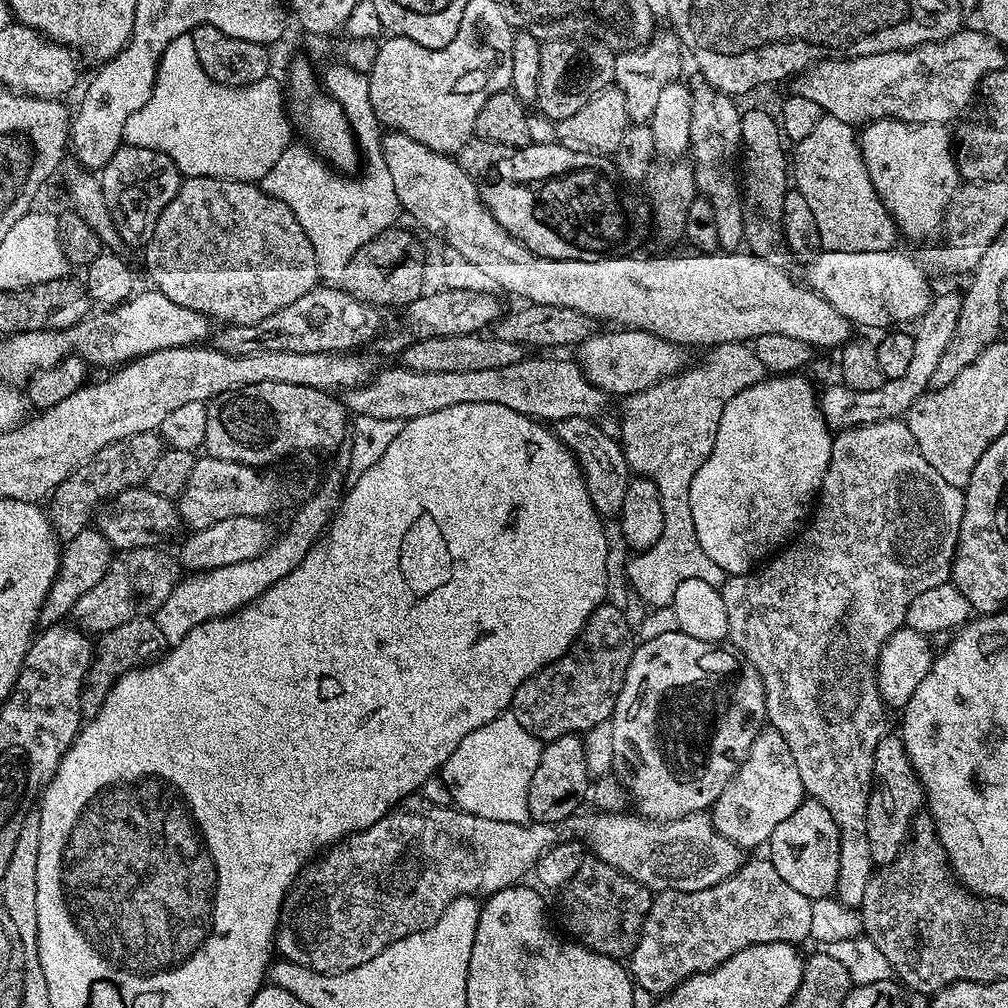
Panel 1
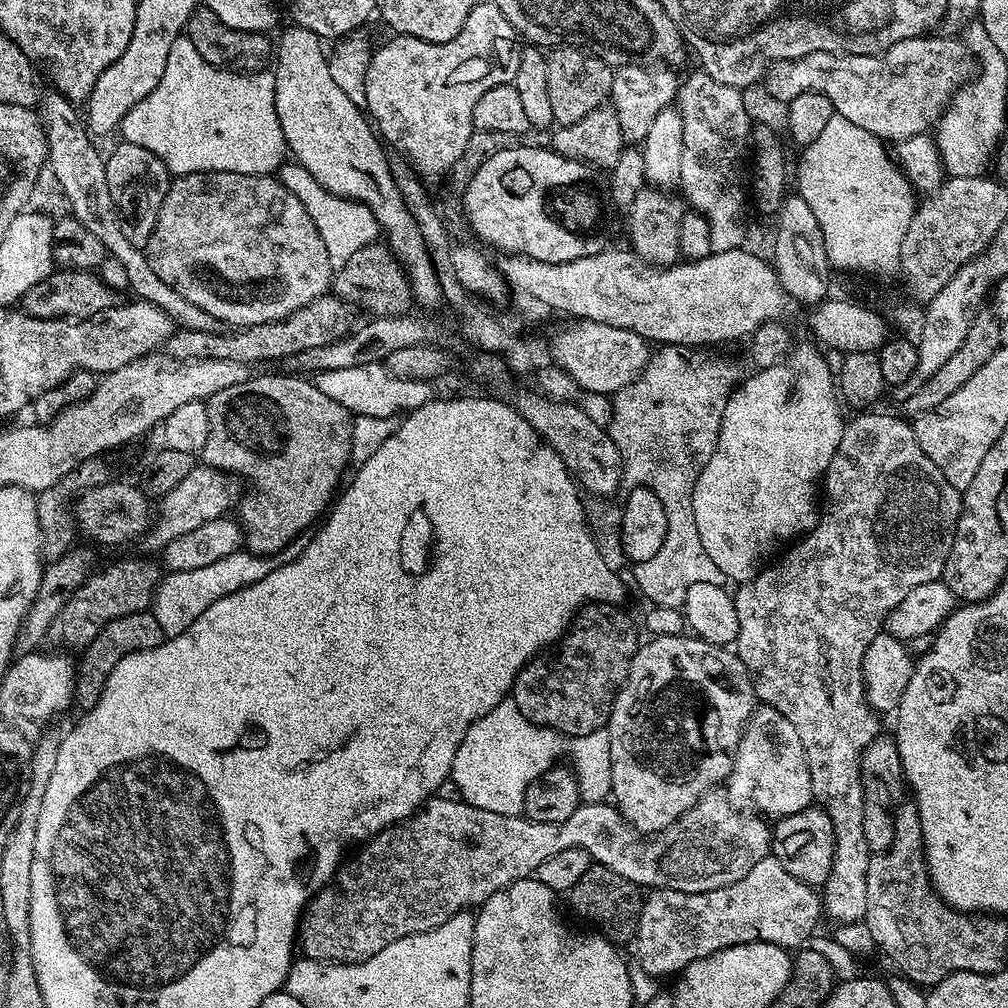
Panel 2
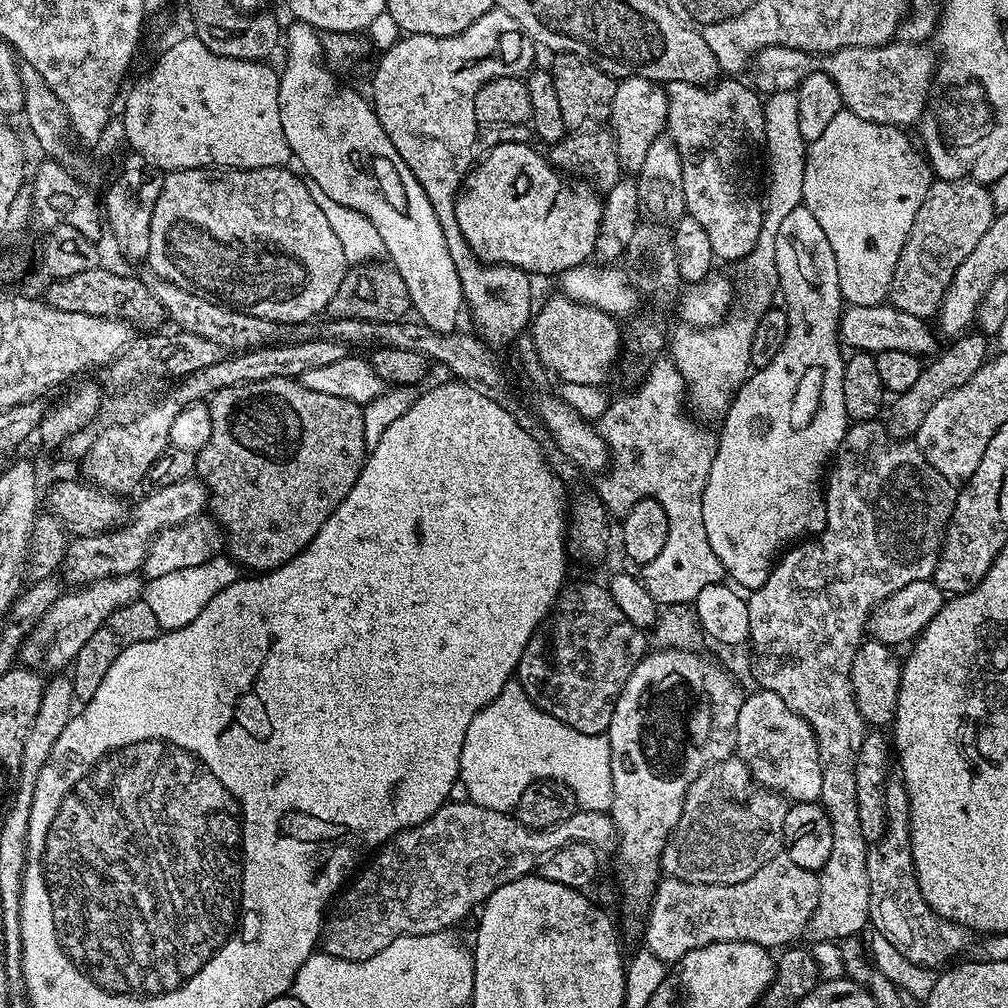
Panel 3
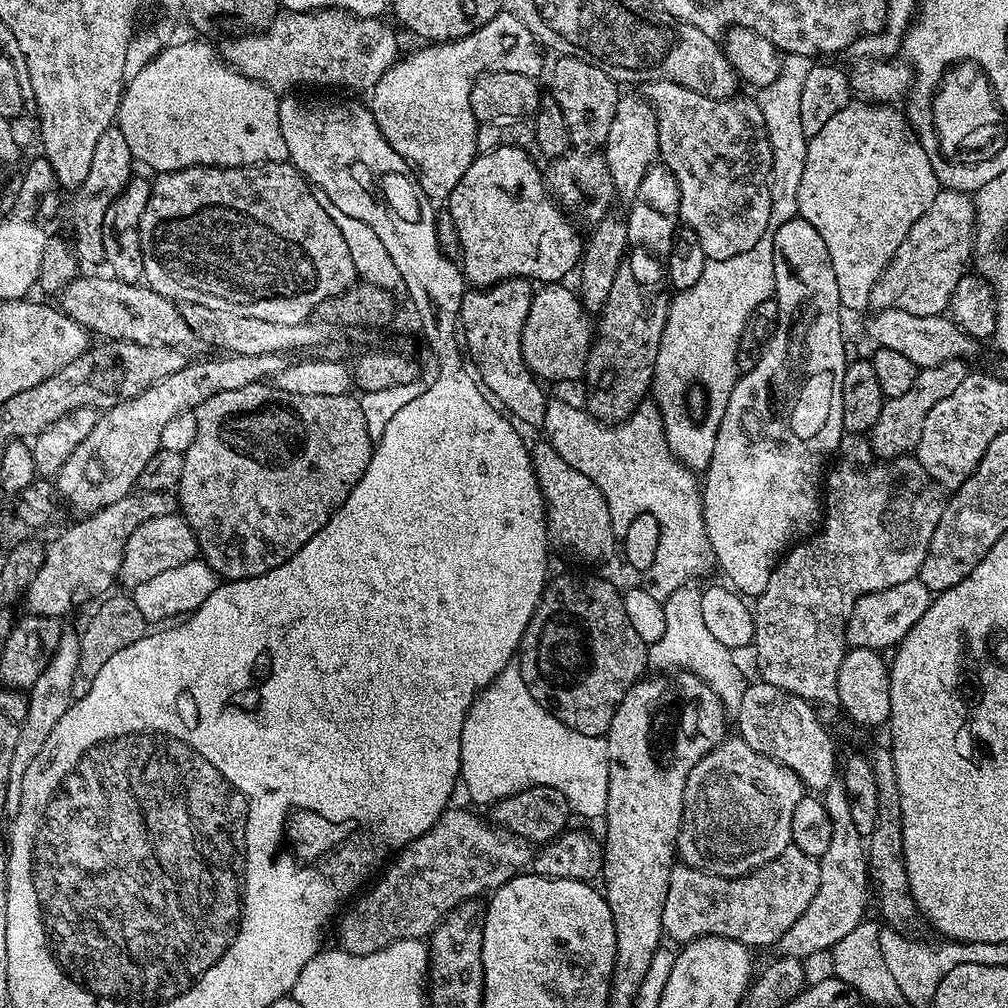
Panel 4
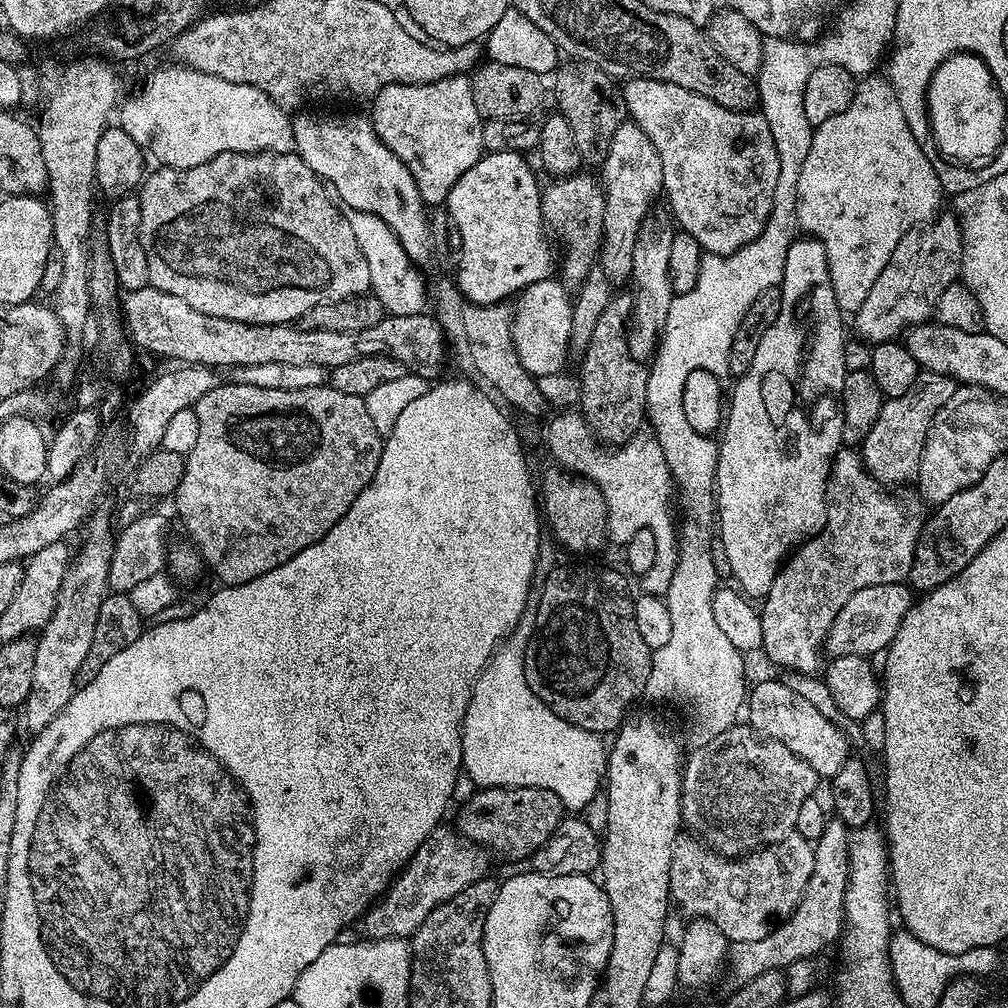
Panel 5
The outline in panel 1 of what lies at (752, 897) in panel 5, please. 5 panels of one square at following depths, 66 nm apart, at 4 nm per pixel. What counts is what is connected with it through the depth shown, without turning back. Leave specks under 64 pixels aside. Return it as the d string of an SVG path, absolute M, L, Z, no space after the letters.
M768 858L752 860L749 864L748 861L741 863L739 870L734 873L734 875L730 878L726 878L722 882L718 882L718 886L710 886L706 890L694 890L693 892L657 892L648 911L648 917L644 919L644 925L640 931L640 940L636 944L636 948L632 951L630 957L630 975L635 987L646 990L653 998L667 996L669 992L673 992L686 978L690 978L699 972L714 970L722 962L726 962L726 958L738 954L738 950L746 950L746 946L758 946L759 944L769 944L770 942L786 942L787 944L799 945L801 943L800 940L807 941L810 937L811 906L812 900L808 899L804 894L798 893L797 890L794 890L794 888L778 874L778 871L775 870Z

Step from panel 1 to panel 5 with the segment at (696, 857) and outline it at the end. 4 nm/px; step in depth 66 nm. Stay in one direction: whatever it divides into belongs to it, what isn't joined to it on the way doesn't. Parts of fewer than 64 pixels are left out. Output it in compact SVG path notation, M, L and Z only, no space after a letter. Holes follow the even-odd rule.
M737 722L732 727L727 728L722 734L705 739L705 744L697 750L696 753L687 757L682 779L680 782L680 819L683 827L689 833L695 834L707 847L716 852L720 856L729 858L739 858L747 856L748 853L767 848L769 844L777 844L782 838L786 838L792 832L796 831L796 823L798 822L798 810L802 807L802 802L810 799L816 792L816 783L818 777L816 771L813 770L806 761L798 758L798 754L794 754L786 746L782 746L776 740L767 739L757 734L747 723ZM441 826L433 830L426 842L414 850L414 858L410 858L408 865L396 875L387 892L364 913L363 935L367 939L411 938L439 904L454 898L454 894L462 894L466 886L489 875L489 853L461 836L459 831L449 828Z

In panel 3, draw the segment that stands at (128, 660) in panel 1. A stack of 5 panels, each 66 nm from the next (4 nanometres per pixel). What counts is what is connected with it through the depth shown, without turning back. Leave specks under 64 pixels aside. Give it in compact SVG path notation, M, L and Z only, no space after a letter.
M143 599L135 600L130 606L122 606L122 610L114 610L110 618L90 637L90 642L78 650L76 659L70 668L72 677L72 694L77 701L87 702L94 698L98 686L102 686L102 678L106 678L106 670L114 666L114 658L126 650L126 646L134 646L134 642L146 642L159 636L162 629L158 626L158 618L154 618L154 610L144 603Z

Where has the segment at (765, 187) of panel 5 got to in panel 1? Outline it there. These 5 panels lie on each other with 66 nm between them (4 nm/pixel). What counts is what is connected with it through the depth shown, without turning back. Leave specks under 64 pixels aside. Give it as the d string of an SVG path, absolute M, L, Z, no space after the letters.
M703 82L693 83L691 85L692 101L690 102L690 163L694 170L694 178L696 179L697 193L703 199L710 202L710 206L714 210L714 222L718 222L718 242L720 248L724 250L736 250L744 244L744 202L742 199L742 180L738 175L738 157L741 155L742 149L740 147L740 117L742 115L741 109L736 109L737 101L733 97L726 95L724 92L717 92L715 88L709 86L709 84Z

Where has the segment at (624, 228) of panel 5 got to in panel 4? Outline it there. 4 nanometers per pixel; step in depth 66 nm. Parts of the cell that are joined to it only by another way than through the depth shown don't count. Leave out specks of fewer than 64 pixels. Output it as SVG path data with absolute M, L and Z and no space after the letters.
M621 95L618 110L614 110L614 123L610 125L610 134L606 134L606 142L602 155L606 166L610 170L610 178L614 178L617 193L633 194L638 190L643 176L657 163L658 126L656 125L656 111L643 95Z

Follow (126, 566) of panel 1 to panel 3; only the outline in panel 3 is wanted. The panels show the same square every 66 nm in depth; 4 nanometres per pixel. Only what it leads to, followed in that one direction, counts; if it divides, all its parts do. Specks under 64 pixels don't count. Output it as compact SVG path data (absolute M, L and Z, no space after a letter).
M122 574L65 591L56 599L54 606L50 606L50 610L38 618L34 630L30 630L24 645L20 647L19 663L41 674L56 674L67 669L75 661L78 650L90 642L94 630L98 630L98 626L102 626L106 618L114 614L114 610L122 610L122 606L130 606L135 600L141 599L144 586L145 581L139 575Z

